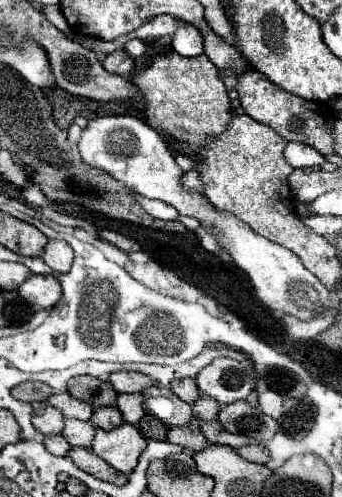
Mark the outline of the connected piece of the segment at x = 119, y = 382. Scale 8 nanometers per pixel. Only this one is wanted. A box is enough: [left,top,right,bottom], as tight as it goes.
[109,371,159,393]

